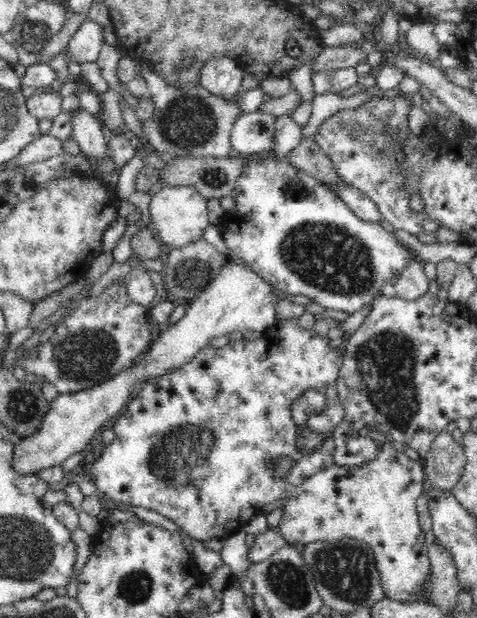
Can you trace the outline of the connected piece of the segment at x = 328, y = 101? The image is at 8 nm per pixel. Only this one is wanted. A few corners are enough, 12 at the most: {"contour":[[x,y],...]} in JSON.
{"contour":[[316,94],[301,140],[314,136],[317,127],[339,110],[354,110],[369,98]]}

